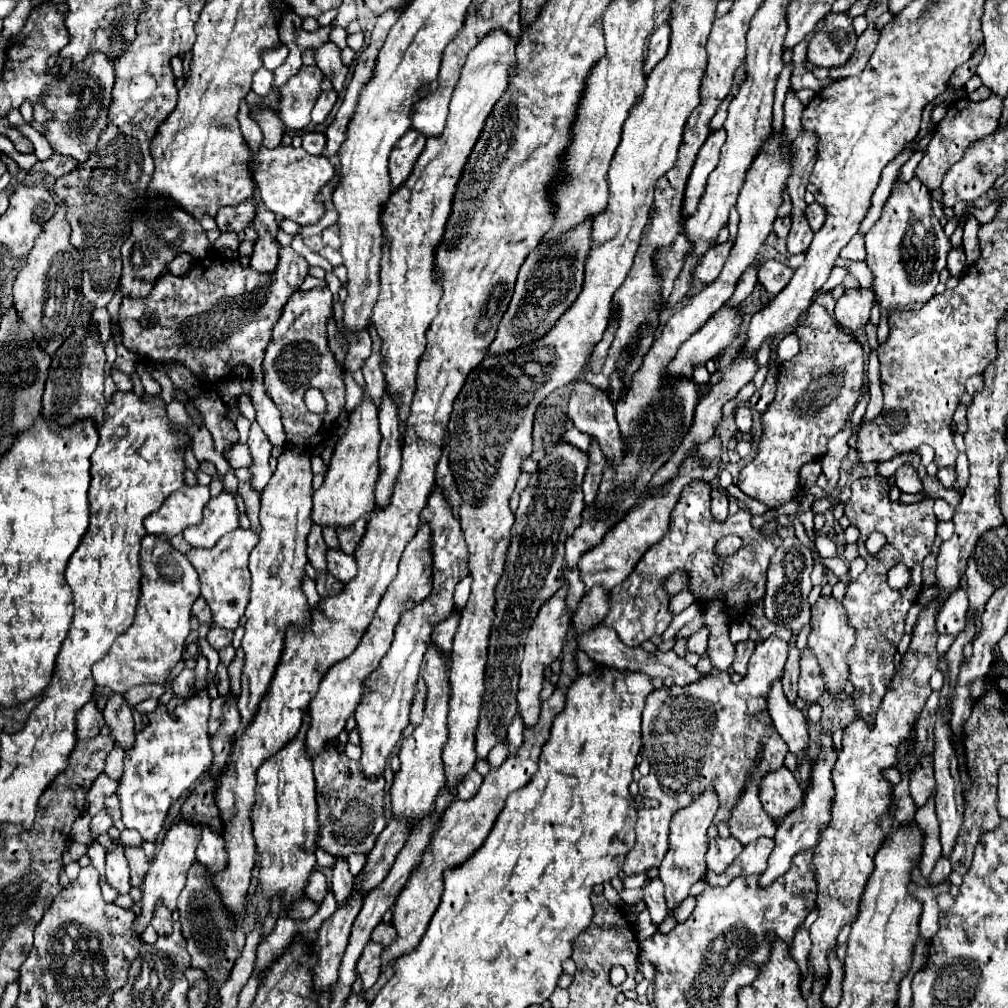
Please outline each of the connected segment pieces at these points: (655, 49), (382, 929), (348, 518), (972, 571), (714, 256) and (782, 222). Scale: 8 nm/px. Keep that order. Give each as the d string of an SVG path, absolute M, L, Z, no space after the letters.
M666 20L650 38L650 44L648 44L648 56L646 56L646 62L644 62L644 74L648 76L648 72L654 68L654 64L658 64L666 52L668 52L668 46L670 46L670 20Z
M378 924L376 928L374 928L374 932L372 932L372 940L374 942L378 942L378 944L382 944L382 946L390 946L394 940L396 940L396 928L392 926L392 924Z
M364 398L360 406L350 414L350 424L338 446L334 448L330 466L324 474L322 486L314 492L314 506L312 506L312 522L318 526L330 528L348 528L358 518L368 516L374 506L374 480L378 480L378 444L380 444L380 430L378 430L378 408L370 398Z
M970 556L968 560L968 568L966 568L966 576L968 576L968 598L970 598L970 608L972 612L978 612L978 608L984 608L986 602L990 600L990 596L994 594L994 586L988 584L988 580L984 580L976 568L976 562L972 560L974 556Z
M728 240L724 244L718 244L718 246L712 246L710 252L706 252L698 260L698 264L692 268L694 278L700 280L704 286L712 284L718 278L718 272L722 270L722 264L726 262L726 256L730 254L730 248L732 248L732 240Z
M790 216L774 220L774 232L778 234L778 238L786 238L788 232L790 232L790 226L792 226L792 218Z

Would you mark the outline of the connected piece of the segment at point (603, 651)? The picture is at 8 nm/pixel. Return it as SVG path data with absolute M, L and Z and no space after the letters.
M598 626L598 628L592 628L590 632L582 634L578 638L578 644L580 648L596 662L604 664L606 668L618 668L618 670L630 670L630 672L644 672L648 676L660 676L660 678L666 678L666 676L672 676L675 684L678 686L686 686L686 684L692 684L694 680L702 678L702 674L690 666L684 658L678 658L672 650L668 652L646 652L644 648L630 648L626 644L622 644L622 640L618 638L618 634L614 632L614 628L608 628L608 626Z

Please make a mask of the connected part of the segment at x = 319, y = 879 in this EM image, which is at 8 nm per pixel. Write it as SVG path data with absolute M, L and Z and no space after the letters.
M314 870L314 872L310 874L310 880L308 880L306 888L304 888L304 898L312 900L312 902L316 902L316 904L322 904L326 892L328 892L326 876L324 876L320 870Z

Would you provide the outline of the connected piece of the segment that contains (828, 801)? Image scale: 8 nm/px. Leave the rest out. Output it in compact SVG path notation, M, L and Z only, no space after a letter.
M824 732L820 736L820 756L816 760L816 764L812 766L812 776L810 776L810 786L804 794L804 800L802 800L802 806L794 808L790 814L786 814L786 818L782 820L782 824L778 826L778 832L774 836L776 840L776 848L772 850L770 858L768 858L768 868L766 872L760 876L758 880L758 886L760 888L766 888L770 886L778 876L782 876L788 868L790 868L790 860L792 856L796 856L798 852L804 852L804 850L814 850L820 842L820 834L822 830L828 826L830 822L830 808L832 808L832 802L834 802L834 784L832 784L832 770L834 770L834 764L836 764L836 748L834 748L834 740L832 740L832 732Z

